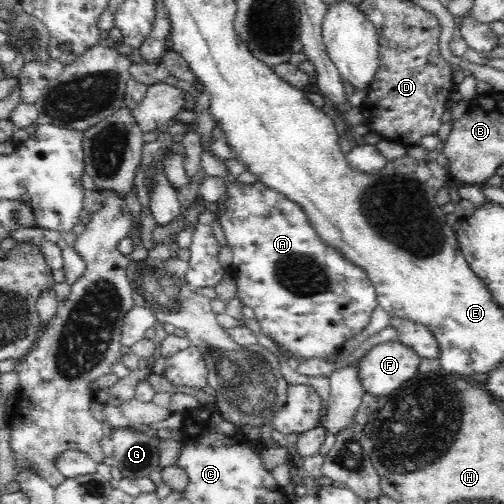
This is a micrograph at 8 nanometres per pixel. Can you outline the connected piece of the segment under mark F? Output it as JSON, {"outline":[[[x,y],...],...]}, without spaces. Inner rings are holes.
{"outline":[[[387,341],[372,347],[357,364],[365,392],[384,400],[408,379],[419,374],[420,357],[407,346]]]}

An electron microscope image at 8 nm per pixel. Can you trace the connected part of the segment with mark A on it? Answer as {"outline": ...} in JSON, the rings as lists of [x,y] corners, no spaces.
{"outline":[[[260,181],[250,185],[235,182],[227,188],[228,206],[219,218],[227,245],[233,252],[236,298],[250,306],[264,336],[284,347],[291,358],[328,358],[340,350],[346,340],[354,338],[370,322],[377,304],[375,286],[363,269],[344,259],[341,252],[320,240],[304,210],[286,196],[264,187]]]}

